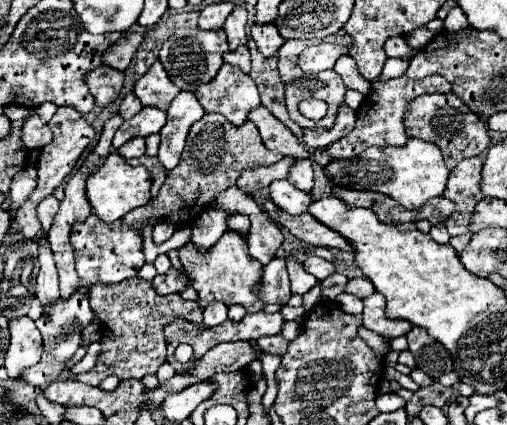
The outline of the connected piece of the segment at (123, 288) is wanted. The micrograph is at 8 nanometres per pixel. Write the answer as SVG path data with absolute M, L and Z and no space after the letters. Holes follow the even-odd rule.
M133 276L127 282L119 282L115 286L97 282L89 290L89 302L97 322L103 326L101 352L95 368L89 374L77 374L75 380L93 386L99 386L99 382L111 374L119 380L141 380L145 374L157 372L157 368L165 362L167 340L163 336L163 328L177 318L189 320L199 326L203 324L203 308L197 302L183 300L179 294L159 296L153 290L151 282L143 280L141 276ZM107 360L113 360L113 364Z

